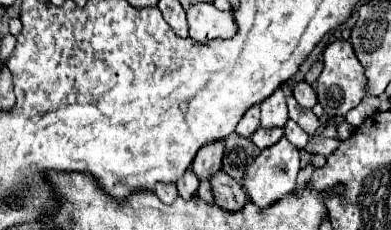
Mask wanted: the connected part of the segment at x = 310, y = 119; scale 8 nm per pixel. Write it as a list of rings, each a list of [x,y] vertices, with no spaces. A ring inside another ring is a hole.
[[[288,97],[288,111],[290,111],[290,119],[294,119],[308,135],[314,135],[316,129],[320,127],[318,117],[310,111],[310,109],[302,109],[294,97]]]

